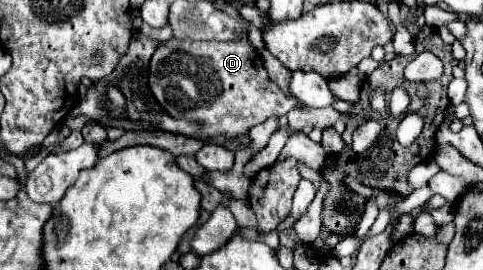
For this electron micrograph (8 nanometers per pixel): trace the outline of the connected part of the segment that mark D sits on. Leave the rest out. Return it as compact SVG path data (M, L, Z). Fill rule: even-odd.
M247 34L233 42L189 42L175 38L163 42L149 64L149 88L167 114L201 122L203 132L209 136L247 134L269 116L285 116L291 108L297 108L297 102L269 80L263 60L257 56Z

